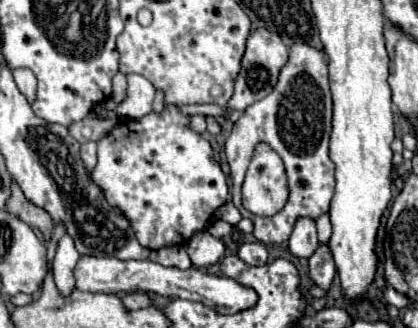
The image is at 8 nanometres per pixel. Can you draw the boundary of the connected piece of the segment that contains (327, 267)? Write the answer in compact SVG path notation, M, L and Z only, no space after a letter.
M318 246L318 250L308 260L308 264L310 264L310 278L312 278L312 282L328 292L330 286L332 286L332 280L336 276L334 260L332 260L332 254L330 254L328 246Z

